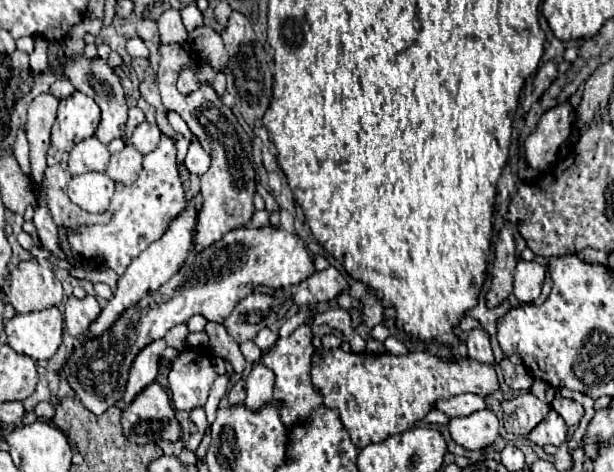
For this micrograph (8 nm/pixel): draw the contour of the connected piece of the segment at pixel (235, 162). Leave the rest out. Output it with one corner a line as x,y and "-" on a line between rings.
160,44
160,66
158,66
158,88
162,96
162,104
166,110
174,110
184,118
188,124
190,132
198,138
202,148
212,156
212,166
208,172
200,178
202,184
202,196
204,204
198,214
198,224
196,224
196,250
208,248
212,242
220,240
228,230
246,226
254,214
254,162
252,162
252,140
236,120
234,112
222,104
220,96
212,88
212,84
204,82
200,84
198,90
190,94
182,94
176,88
178,74
184,68
196,70
200,66
198,56
188,44

